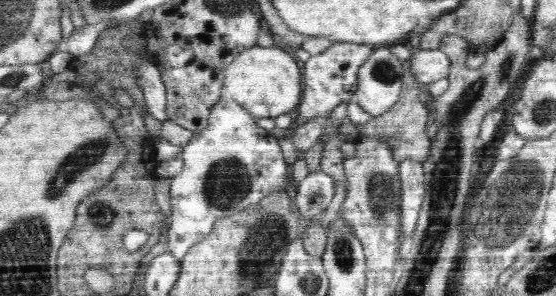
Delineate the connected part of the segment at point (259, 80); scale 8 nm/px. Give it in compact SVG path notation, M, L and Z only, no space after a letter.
M277 43L271 47L252 46L224 68L221 98L233 100L256 119L294 114L302 99L301 68L294 55Z

